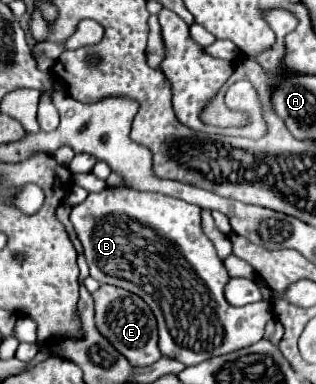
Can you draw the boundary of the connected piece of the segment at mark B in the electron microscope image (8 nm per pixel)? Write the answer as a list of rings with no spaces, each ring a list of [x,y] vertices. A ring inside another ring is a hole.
[[[107,187],[101,193],[89,193],[83,203],[71,209],[69,219],[85,249],[91,277],[99,283],[109,283],[139,295],[153,309],[159,327],[159,349],[165,357],[177,359],[189,367],[217,355],[239,351],[247,345],[255,345],[263,337],[265,323],[273,319],[271,305],[265,301],[243,307],[233,307],[225,301],[223,287],[229,275],[213,243],[201,229],[201,207],[197,205],[161,193]]]

